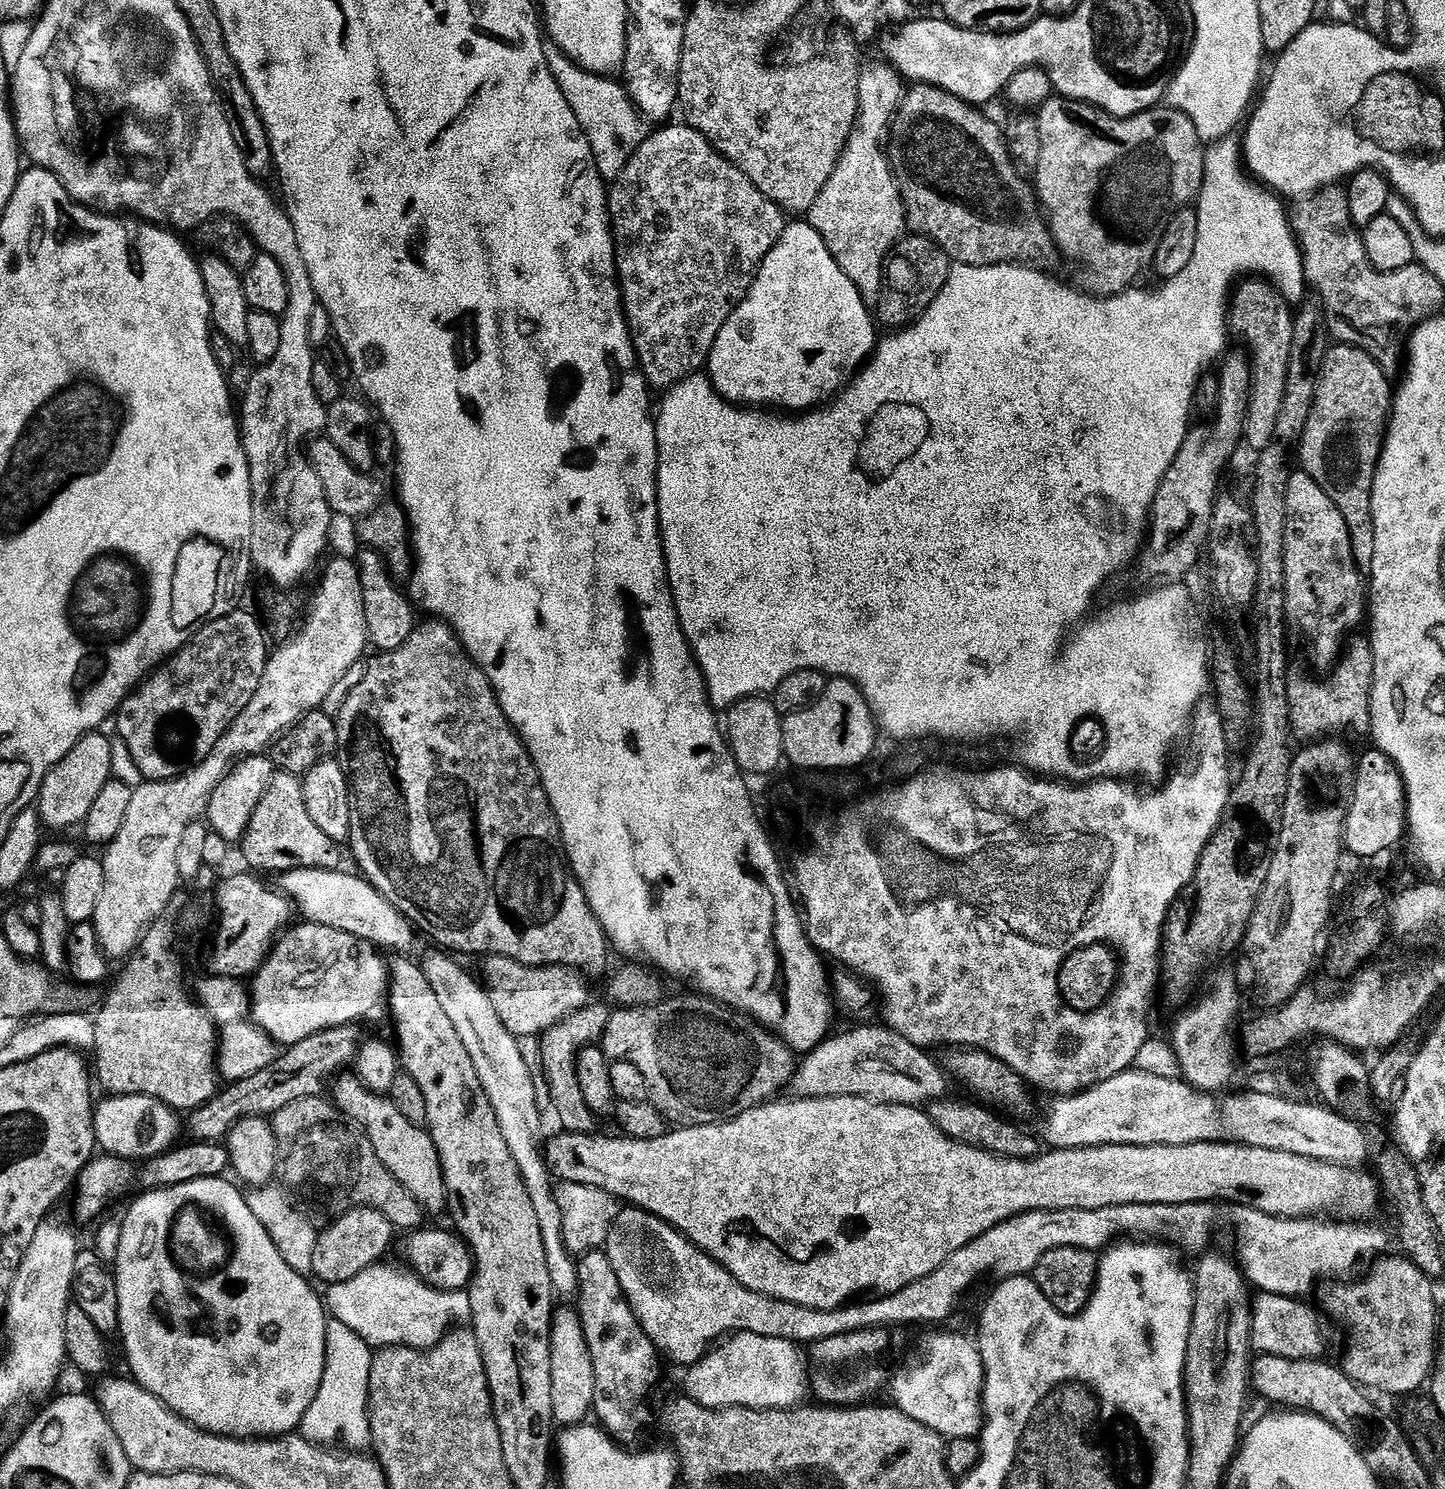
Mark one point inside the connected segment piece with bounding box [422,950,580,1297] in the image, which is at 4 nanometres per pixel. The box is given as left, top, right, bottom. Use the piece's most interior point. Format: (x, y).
(499, 1057)

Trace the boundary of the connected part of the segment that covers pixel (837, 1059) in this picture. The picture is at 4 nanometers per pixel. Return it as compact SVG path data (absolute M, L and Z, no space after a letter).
M887 1026L881 1028L852 1028L849 1032L844 1032L841 1036L837 1034L829 1035L827 1040L821 1040L813 1052L807 1053L807 1056L799 1063L797 1072L792 1078L790 1092L796 1098L826 1098L827 1096L861 1096L867 1100L874 1100L877 1104L911 1104L913 1106L928 1106L937 1100L945 1099L949 1095L948 1083L949 1077L946 1075L945 1069L939 1063L936 1064L931 1060L929 1053L923 1048L914 1046L906 1038L902 1038L898 1033L893 1032Z

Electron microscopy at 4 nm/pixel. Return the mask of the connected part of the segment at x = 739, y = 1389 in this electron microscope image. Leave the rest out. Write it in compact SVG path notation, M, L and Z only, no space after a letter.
M737 1332L723 1346L717 1347L715 1350L709 1351L703 1360L699 1360L697 1364L691 1365L687 1369L688 1377L685 1378L684 1384L688 1387L687 1395L691 1399L696 1400L702 1406L707 1408L794 1408L805 1403L804 1400L810 1396L810 1364L799 1347L793 1344L791 1340L783 1340L782 1338L766 1338L758 1334L750 1334L749 1332Z

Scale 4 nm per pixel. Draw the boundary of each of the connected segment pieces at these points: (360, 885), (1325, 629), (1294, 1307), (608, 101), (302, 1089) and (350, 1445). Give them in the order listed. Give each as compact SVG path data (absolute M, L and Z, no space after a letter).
M295 868L279 877L279 891L283 892L309 924L330 926L367 942L377 949L393 948L393 953L408 954L416 944L416 932L411 920L396 909L363 875L347 876L344 870L327 872L321 868Z
M1303 470L1291 473L1286 486L1285 528L1285 614L1287 623L1300 631L1308 643L1308 660L1316 668L1331 670L1346 651L1352 631L1366 620L1366 576L1354 556L1350 526L1342 518L1342 510L1334 506L1330 494Z
M1260 1292L1254 1300L1252 1346L1257 1353L1294 1360L1318 1360L1328 1348L1321 1313L1310 1308L1303 1299Z
M553 42L545 45L544 53L563 97L570 103L578 124L590 142L601 178L605 182L616 180L622 174L622 170L626 170L630 158L634 158L638 146L642 146L646 135L645 121L636 111L632 99L628 97L628 89L619 79L611 75L585 70Z
M359 1023L343 1024L322 1030L318 1034L310 1034L310 1038L302 1038L302 1042L283 1051L273 1067L258 1074L250 1074L250 1078L245 1080L229 1083L210 1103L195 1108L187 1117L187 1135L189 1132L193 1141L202 1144L224 1142L246 1118L271 1118L278 1110L290 1106L290 1102L302 1102L302 1098L321 1095L347 1069L344 1067L359 1057L362 1051L360 1027Z
M335 1318L329 1319L326 1330L326 1370L322 1386L310 1410L306 1410L306 1418L302 1418L299 1435L305 1436L312 1444L343 1446L348 1450L364 1450L371 1445L368 1391L373 1355L373 1349L354 1330Z

